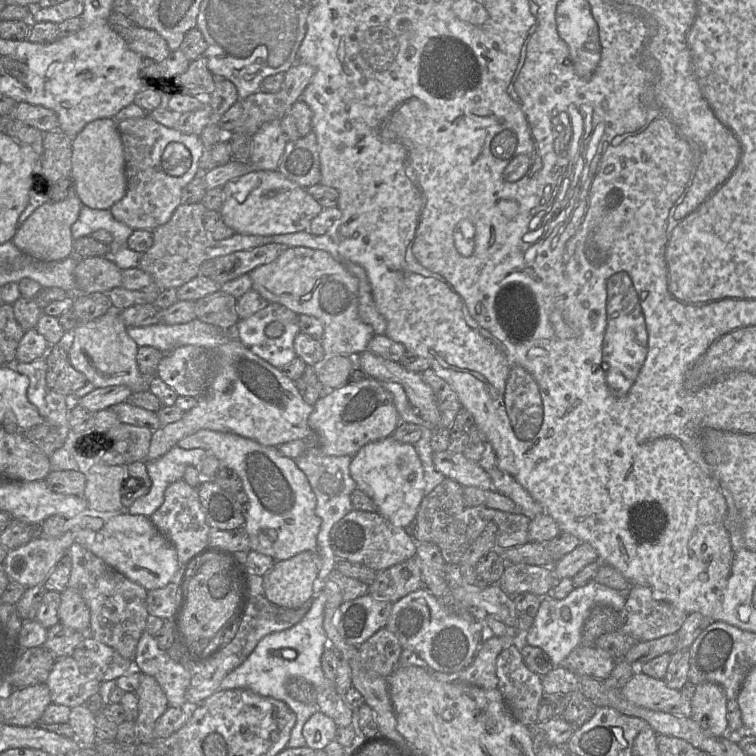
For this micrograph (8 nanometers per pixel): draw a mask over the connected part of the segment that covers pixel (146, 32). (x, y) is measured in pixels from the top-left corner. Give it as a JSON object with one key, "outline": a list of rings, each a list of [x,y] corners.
{"outline":[[[134,26],[125,35],[121,35],[128,47],[143,58],[161,62],[171,53],[165,39],[153,29]]]}

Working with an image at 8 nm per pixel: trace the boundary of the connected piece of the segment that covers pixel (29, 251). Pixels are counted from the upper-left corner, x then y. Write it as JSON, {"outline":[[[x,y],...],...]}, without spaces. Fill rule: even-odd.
{"outline":[[[74,194],[60,202],[47,202],[37,208],[20,226],[12,239],[16,247],[31,259],[55,262],[74,255],[72,225],[77,221],[83,204]]]}

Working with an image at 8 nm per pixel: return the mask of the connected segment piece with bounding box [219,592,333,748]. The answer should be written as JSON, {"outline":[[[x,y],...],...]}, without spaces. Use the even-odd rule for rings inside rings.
{"outline":[[[324,592],[316,594],[311,602],[311,608],[304,618],[293,627],[266,635],[257,645],[251,655],[222,681],[222,690],[250,689],[264,697],[285,702],[296,714],[296,724],[288,742],[289,748],[307,746],[303,736],[303,727],[309,718],[319,711],[317,705],[306,704],[293,699],[286,690],[286,681],[291,677],[302,677],[312,683],[319,692],[328,685],[333,685],[325,676],[322,669],[322,655],[330,645],[324,630],[326,596]]]}

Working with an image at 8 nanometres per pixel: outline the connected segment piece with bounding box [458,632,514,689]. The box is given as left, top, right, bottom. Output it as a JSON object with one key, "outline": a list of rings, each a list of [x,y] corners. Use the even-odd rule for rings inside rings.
{"outline":[[[514,633],[505,636],[491,636],[484,640],[471,663],[459,677],[458,681],[485,689],[498,688],[496,661],[499,654],[513,645]]]}

